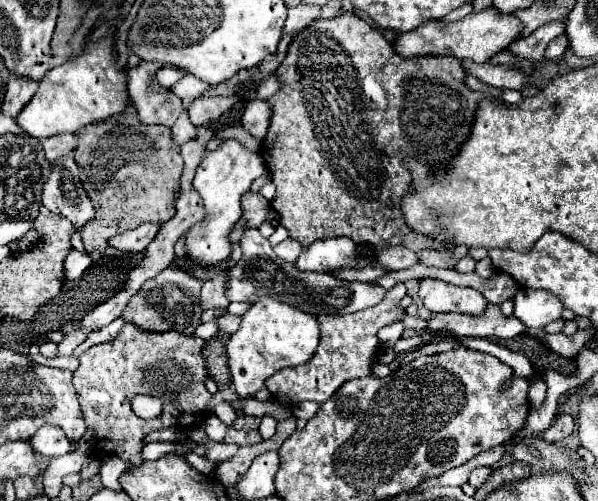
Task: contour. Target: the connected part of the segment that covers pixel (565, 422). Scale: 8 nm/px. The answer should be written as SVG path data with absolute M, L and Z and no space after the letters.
M561 413L561 415L553 421L551 429L547 429L545 433L527 435L525 439L522 439L522 442L530 446L535 439L539 438L547 439L547 441L563 441L565 437L569 437L569 435L573 433L573 429L575 429L575 419L573 419L573 415Z

